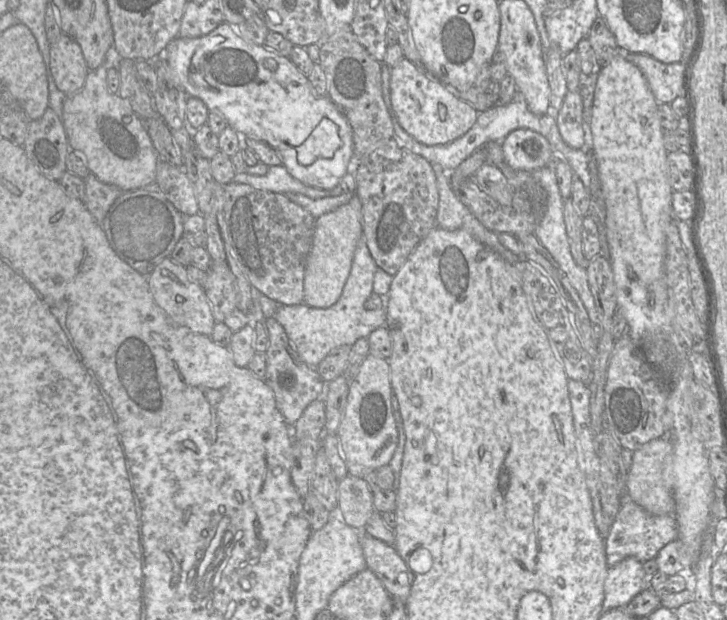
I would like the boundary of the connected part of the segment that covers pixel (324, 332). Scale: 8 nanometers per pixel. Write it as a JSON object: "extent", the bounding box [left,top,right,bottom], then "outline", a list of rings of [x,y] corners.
{"extent":[271,237,386,367],"outline":[[[362,237],[354,252],[350,273],[342,294],[335,304],[328,308],[314,308],[304,303],[279,306],[271,318],[284,328],[293,349],[304,363],[317,367],[332,350],[344,345],[352,345],[359,338],[368,338],[372,331],[385,326],[386,311],[383,308],[368,310],[364,307],[373,293],[374,274],[377,268]]]}

